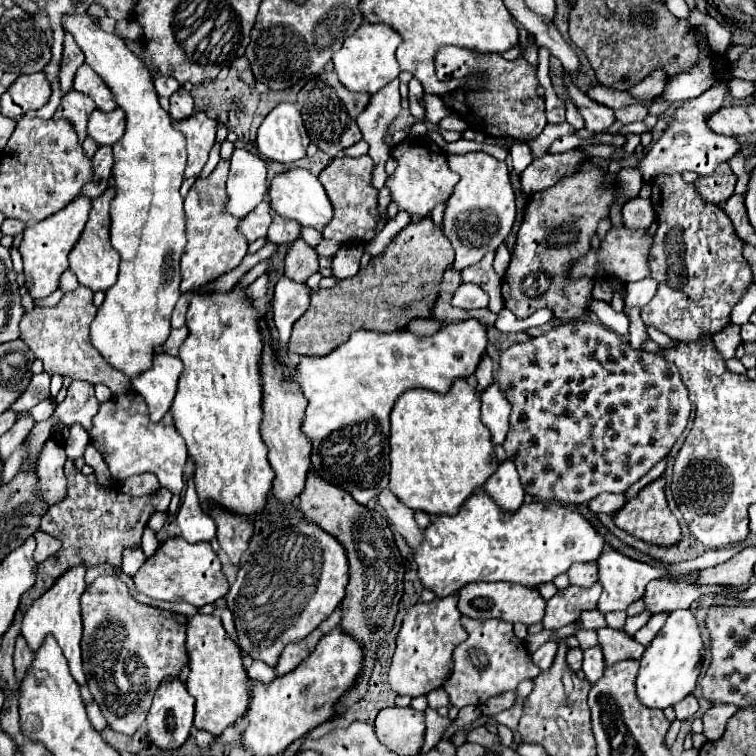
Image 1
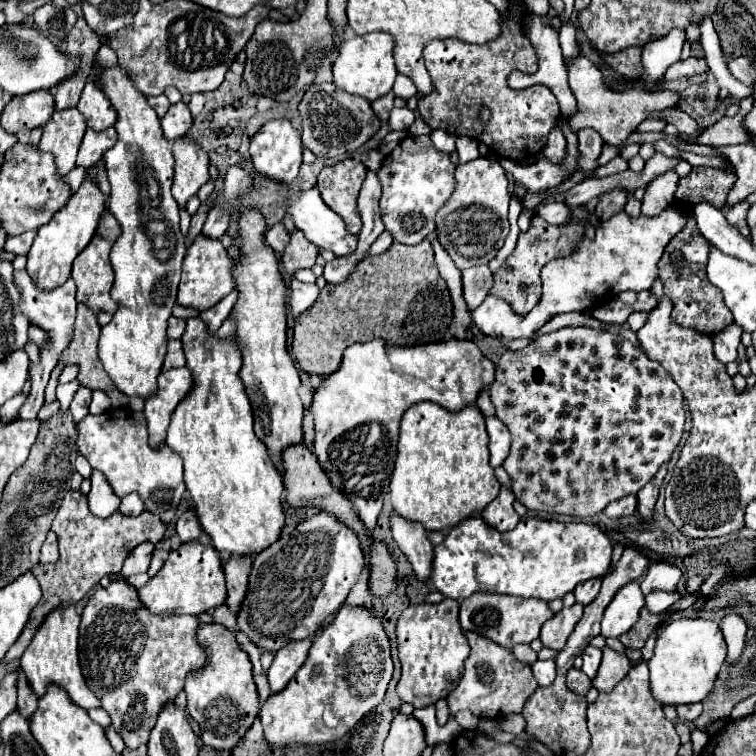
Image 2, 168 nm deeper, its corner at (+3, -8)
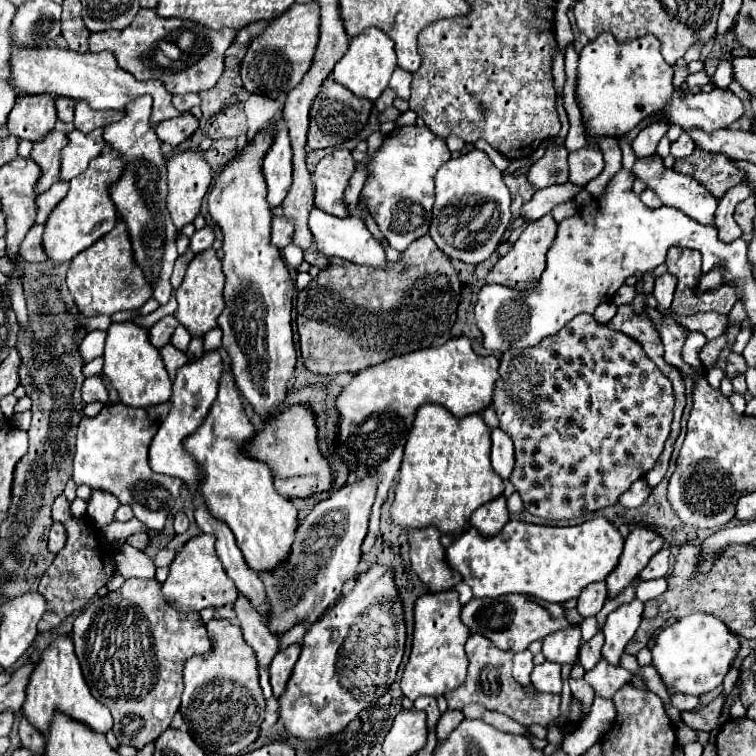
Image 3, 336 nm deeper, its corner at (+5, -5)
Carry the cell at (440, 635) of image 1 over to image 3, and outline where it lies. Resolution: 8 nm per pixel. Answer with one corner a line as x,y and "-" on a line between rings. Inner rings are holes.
455,591
425,593
417,597
413,605
413,647
401,679
401,691
411,701
415,701
421,695
441,697
449,691
455,691
455,687
459,687
465,679
467,653
463,651
463,645
471,631
459,619
461,603
457,597
459,595

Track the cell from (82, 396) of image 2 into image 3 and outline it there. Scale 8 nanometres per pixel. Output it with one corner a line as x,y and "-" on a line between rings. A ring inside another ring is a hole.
99,375
89,377
89,379
83,381
81,399
83,399
83,403
91,403
91,401
107,403
107,389
105,389
105,385
103,385
103,381
101,381

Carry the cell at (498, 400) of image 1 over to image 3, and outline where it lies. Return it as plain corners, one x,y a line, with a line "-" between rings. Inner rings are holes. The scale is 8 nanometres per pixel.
491,429
491,465
495,469
495,473
499,473
503,479
509,479
515,459
513,459
513,443
511,439
499,429

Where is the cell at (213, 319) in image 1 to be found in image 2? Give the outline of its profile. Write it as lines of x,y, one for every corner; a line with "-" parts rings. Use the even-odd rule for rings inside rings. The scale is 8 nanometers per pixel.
201,318
187,320
181,344
187,358
187,368
195,376
195,386
191,394
177,406
177,412
173,412
171,426
167,432
167,446
183,458
185,484
195,502
197,518
203,530
211,536
221,556
227,558
229,554
235,556
259,554
281,538
281,530
285,526
285,512
281,506
283,476
273,466
267,454
267,446
253,432
253,412
249,406
249,398
245,394
245,386
239,380
241,352
233,340
223,342
211,338

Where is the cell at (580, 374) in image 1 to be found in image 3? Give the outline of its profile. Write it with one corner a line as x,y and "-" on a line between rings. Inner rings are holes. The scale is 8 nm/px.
587,313
577,315
575,319
571,319
571,323
567,323
567,327
563,327
563,331
539,341
535,347
503,351
499,379
497,379
495,391
493,391
493,407
495,407
495,413
501,423
499,427
515,443
515,471
511,473
511,483
515,485
515,491
521,495
525,509
533,515
543,517
543,519
559,521
559,519
585,517
599,509
615,505
619,495
623,491
627,491
631,487
631,483
643,479
647,475
647,471
651,471
655,461
659,459
659,455
663,451
663,443
669,437
669,427
673,421
673,405
675,405
675,393
673,393
671,381
659,371
659,367
655,367
655,363
651,363
651,359
647,359
647,355
643,353
643,347
635,339
627,337
625,333
613,331
613,329
597,323
593,319
593,315
587,315

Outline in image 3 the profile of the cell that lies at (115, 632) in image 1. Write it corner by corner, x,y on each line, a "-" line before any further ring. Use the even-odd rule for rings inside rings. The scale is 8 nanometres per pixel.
127,579
117,591
111,591
105,597
99,597
89,603
73,623
73,643
91,695
99,703
109,707
113,715
113,731
117,735
117,741
135,749
155,741
159,733
163,733
171,725
173,715
181,705
185,661
193,655
205,655
211,649
211,641
207,637
201,615
181,613
173,609
163,599
161,583
155,579
-
157,701
165,701
169,705
169,713
165,719
157,719
153,715
153,705

